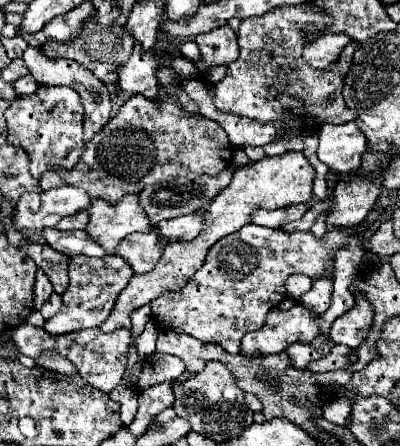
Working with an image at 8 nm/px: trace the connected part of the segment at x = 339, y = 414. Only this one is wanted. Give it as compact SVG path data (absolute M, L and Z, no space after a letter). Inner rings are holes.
M334 397L327 401L325 407L323 407L323 417L327 421L333 421L333 423L339 423L339 425L345 425L349 421L349 413L351 413L351 403L345 399L345 397Z

